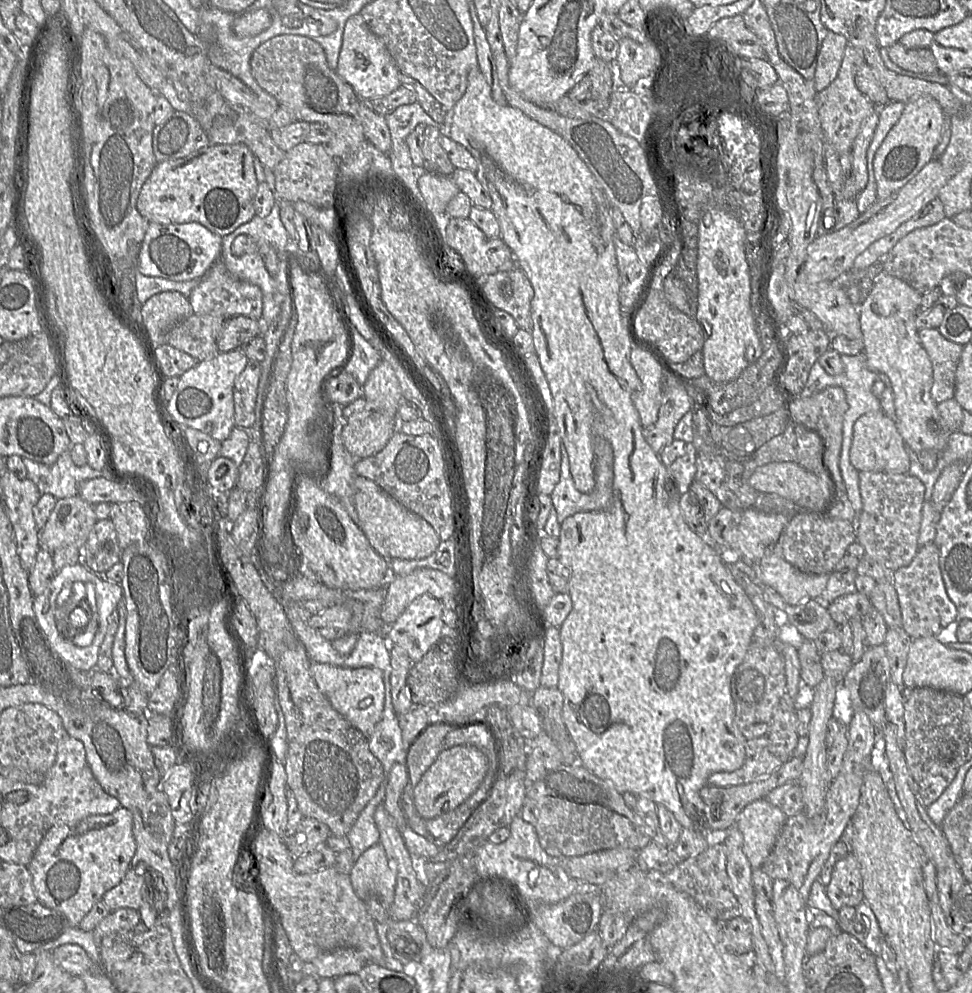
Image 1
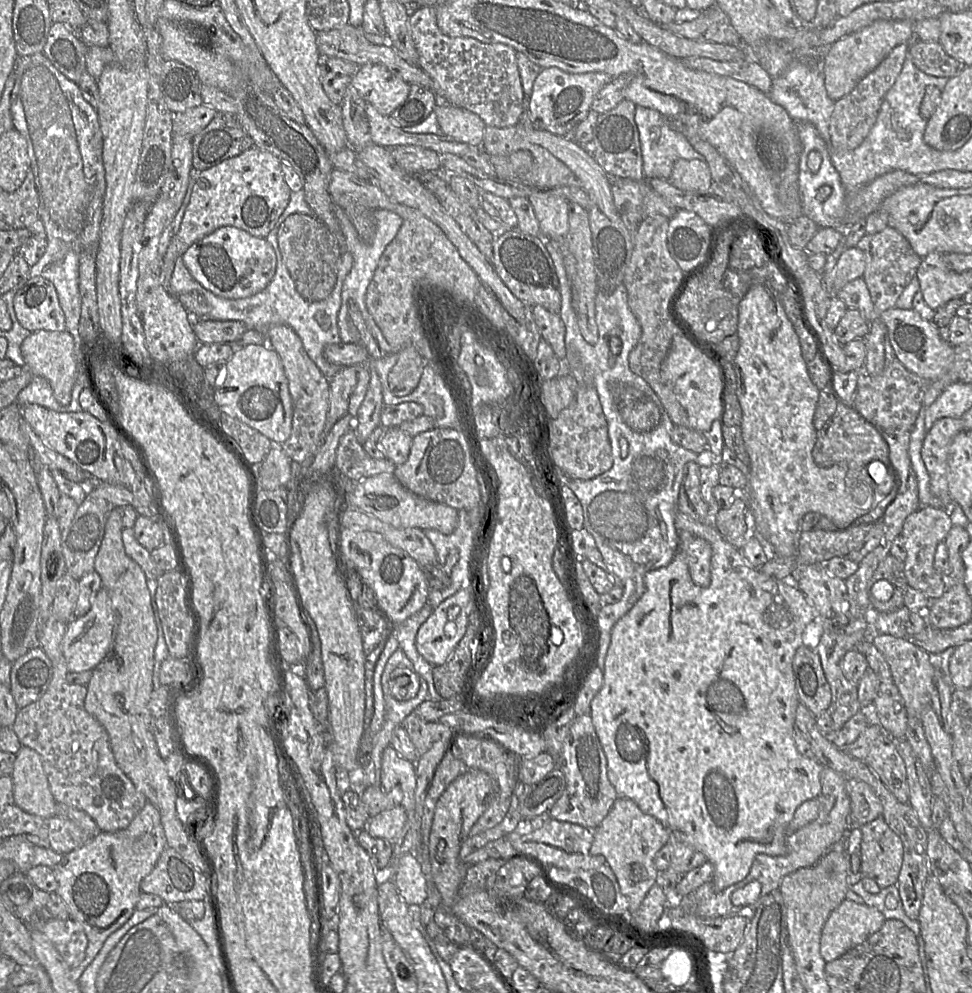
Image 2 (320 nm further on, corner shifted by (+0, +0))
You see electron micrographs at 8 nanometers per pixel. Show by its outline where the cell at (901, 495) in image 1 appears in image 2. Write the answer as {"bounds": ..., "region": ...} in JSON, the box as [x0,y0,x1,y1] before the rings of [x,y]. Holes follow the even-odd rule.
{"bounds":[900,506,953,599],"region":[[[920,506],[910,514],[904,524],[900,536],[906,549],[904,571],[908,586],[920,591],[929,599],[937,599],[943,595],[949,582],[934,567],[934,555],[937,545],[944,542],[953,523],[944,509],[931,506]]]}

